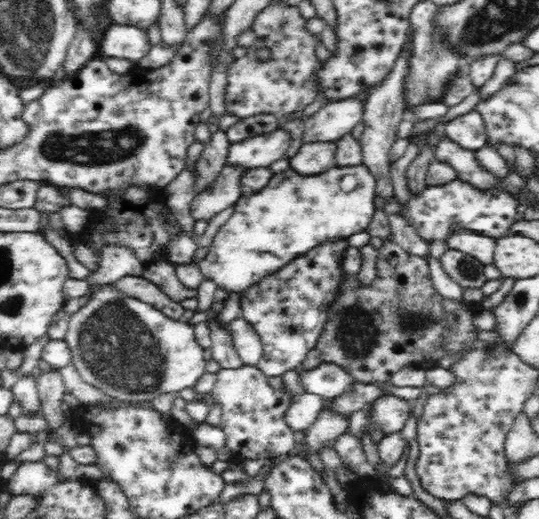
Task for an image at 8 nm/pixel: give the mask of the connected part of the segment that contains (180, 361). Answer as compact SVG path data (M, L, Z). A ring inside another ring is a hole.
M113 284L93 287L91 299L85 307L69 316L69 329L64 340L72 353L72 364L85 381L117 399L135 403L136 401L157 401L158 395L180 392L195 383L207 373L203 348L194 334L194 326L173 320L153 306L121 292Z

